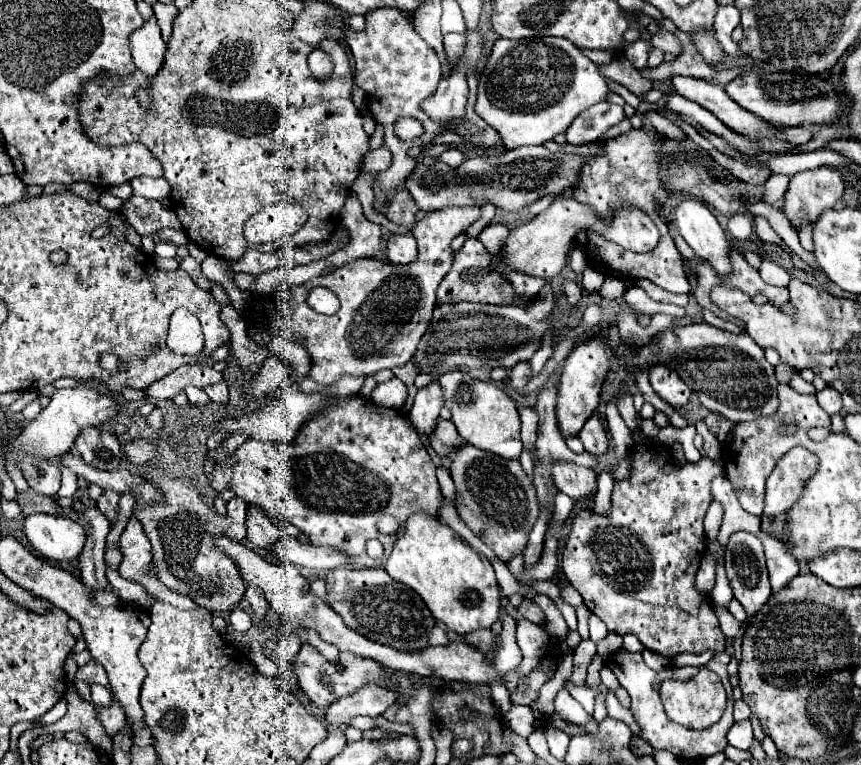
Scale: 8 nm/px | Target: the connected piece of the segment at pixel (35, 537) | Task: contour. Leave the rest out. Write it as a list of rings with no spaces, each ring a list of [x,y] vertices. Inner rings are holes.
[[[31,514],[23,522],[23,534],[49,562],[67,562],[81,554],[85,546],[85,530],[79,522],[51,514]]]

